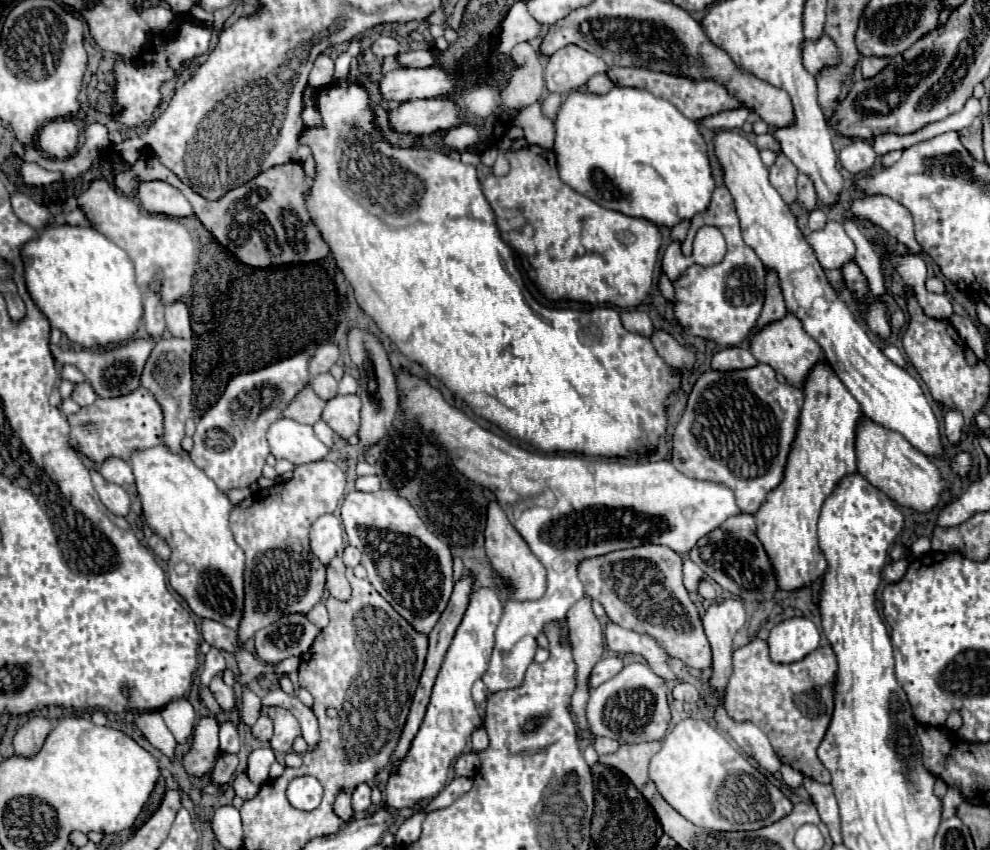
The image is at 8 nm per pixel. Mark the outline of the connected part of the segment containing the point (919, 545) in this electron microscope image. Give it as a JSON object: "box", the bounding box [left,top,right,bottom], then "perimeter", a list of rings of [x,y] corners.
{"box":[909,536,931,558],"perimeter":[[[921,536],[921,538],[917,538],[917,540],[911,544],[911,548],[909,548],[909,556],[911,556],[911,558],[919,558],[919,556],[927,554],[929,550],[931,550],[931,542],[929,542],[929,538]]]}

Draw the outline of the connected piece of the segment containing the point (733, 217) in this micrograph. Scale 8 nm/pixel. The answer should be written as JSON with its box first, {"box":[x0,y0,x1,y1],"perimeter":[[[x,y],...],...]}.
{"box":[673,186,765,346],"perimeter":[[[725,186],[717,188],[713,194],[713,202],[709,204],[709,210],[705,214],[697,214],[693,218],[691,228],[687,232],[687,238],[683,242],[683,254],[691,256],[691,244],[695,238],[695,232],[701,226],[715,226],[721,230],[727,242],[727,254],[721,264],[715,266],[699,266],[693,264],[683,278],[673,282],[675,286],[675,316],[679,324],[685,328],[687,334],[699,336],[705,340],[713,340],[721,346],[739,346],[747,340],[751,334],[751,328],[755,326],[763,298],[765,298],[765,266],[757,258],[757,254],[743,242],[741,230],[739,230],[739,218],[733,208],[733,198]]]}

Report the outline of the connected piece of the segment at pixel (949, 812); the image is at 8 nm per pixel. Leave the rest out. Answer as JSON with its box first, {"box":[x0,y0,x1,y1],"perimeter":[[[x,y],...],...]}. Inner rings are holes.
{"box":[943,786,965,818],"perimeter":[[[949,786],[947,794],[943,796],[943,818],[951,818],[955,814],[957,806],[963,804],[963,802],[965,802],[963,792],[957,790],[957,788],[953,788],[953,786]]]}

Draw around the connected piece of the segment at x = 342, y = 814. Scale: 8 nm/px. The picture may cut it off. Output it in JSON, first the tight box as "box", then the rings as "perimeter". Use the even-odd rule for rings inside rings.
{"box":[333,792,353,822],"perimeter":[[[341,792],[339,798],[335,798],[333,812],[343,820],[349,822],[353,818],[353,808],[351,808],[351,792]]]}

